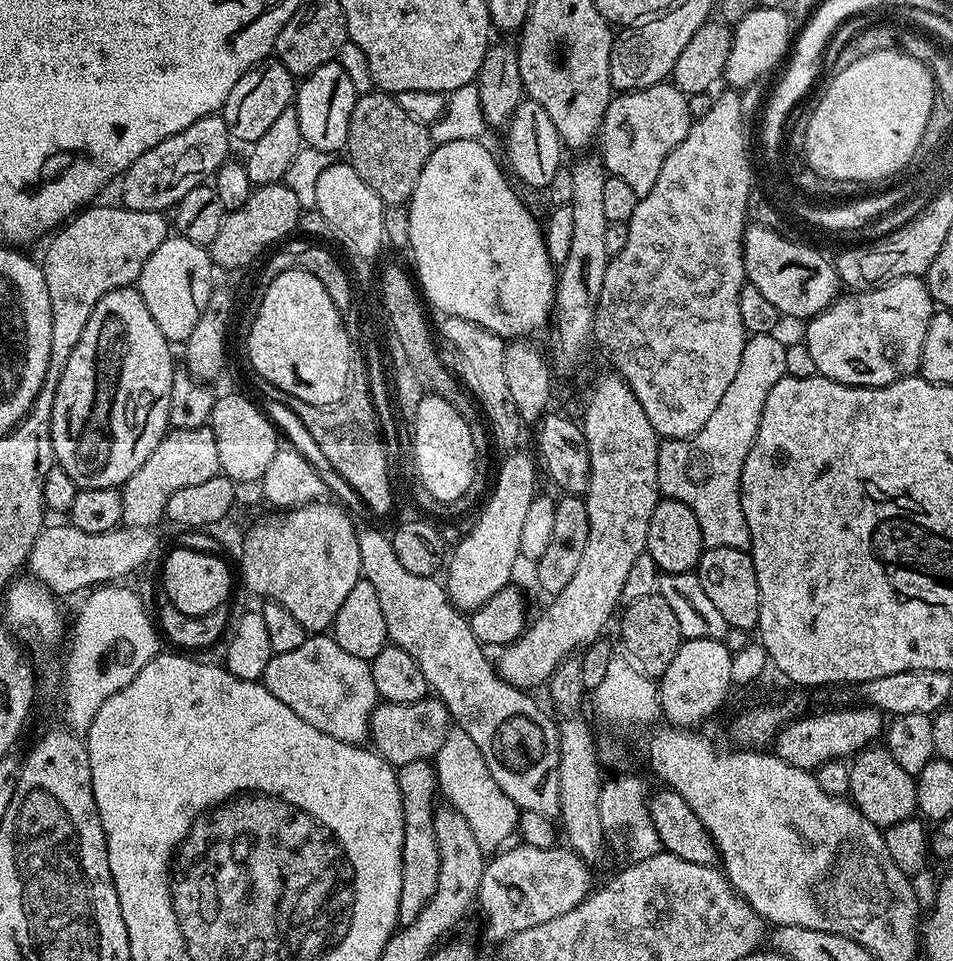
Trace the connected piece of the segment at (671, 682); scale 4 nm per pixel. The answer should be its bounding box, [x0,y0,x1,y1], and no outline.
[658,638,734,730]

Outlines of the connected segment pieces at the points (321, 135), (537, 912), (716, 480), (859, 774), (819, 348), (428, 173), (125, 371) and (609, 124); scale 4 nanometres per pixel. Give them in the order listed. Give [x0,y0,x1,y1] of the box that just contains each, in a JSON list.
[[294,62,358,154],[478,842,593,940],[694,332,788,549],[848,746,916,829],[802,276,934,388],[406,140,558,341],[52,287,174,489],[598,82,693,198]]

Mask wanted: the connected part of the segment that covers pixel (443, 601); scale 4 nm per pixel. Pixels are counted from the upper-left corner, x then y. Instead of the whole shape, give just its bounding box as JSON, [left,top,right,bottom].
[358,528,560,818]

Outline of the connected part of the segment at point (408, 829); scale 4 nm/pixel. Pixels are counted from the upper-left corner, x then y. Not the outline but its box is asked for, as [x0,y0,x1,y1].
[396,760,438,924]

